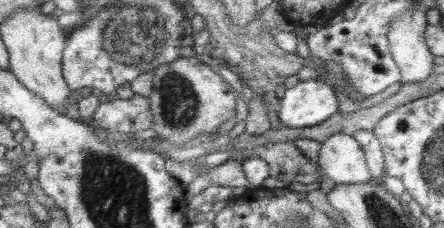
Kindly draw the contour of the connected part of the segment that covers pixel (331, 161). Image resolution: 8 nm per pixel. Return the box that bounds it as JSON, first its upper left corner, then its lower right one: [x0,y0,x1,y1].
[320,133,372,184]

